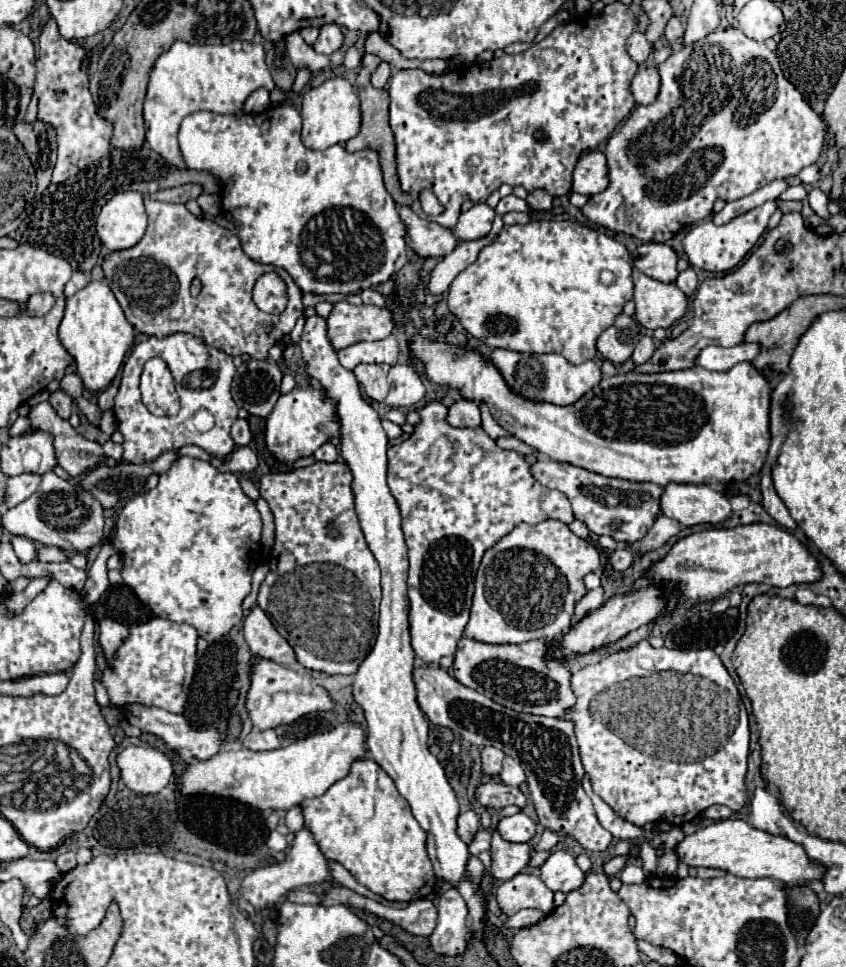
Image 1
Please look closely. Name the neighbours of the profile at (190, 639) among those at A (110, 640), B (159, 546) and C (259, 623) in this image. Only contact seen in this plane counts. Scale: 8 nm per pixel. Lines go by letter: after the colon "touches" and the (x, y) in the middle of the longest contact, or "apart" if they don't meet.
A: touches (117, 650)
B: touches (166, 618)
C: apart

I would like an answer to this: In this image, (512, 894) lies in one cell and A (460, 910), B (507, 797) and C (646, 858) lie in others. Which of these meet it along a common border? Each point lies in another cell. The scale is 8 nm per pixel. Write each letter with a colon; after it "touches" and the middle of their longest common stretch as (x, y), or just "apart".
A: apart
B: apart
C: apart

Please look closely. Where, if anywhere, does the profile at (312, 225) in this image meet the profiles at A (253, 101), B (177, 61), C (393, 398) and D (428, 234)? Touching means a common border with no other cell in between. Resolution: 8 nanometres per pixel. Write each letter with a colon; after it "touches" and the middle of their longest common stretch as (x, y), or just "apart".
A: touches (258, 112)
B: touches (187, 116)
C: apart
D: touches (401, 219)

